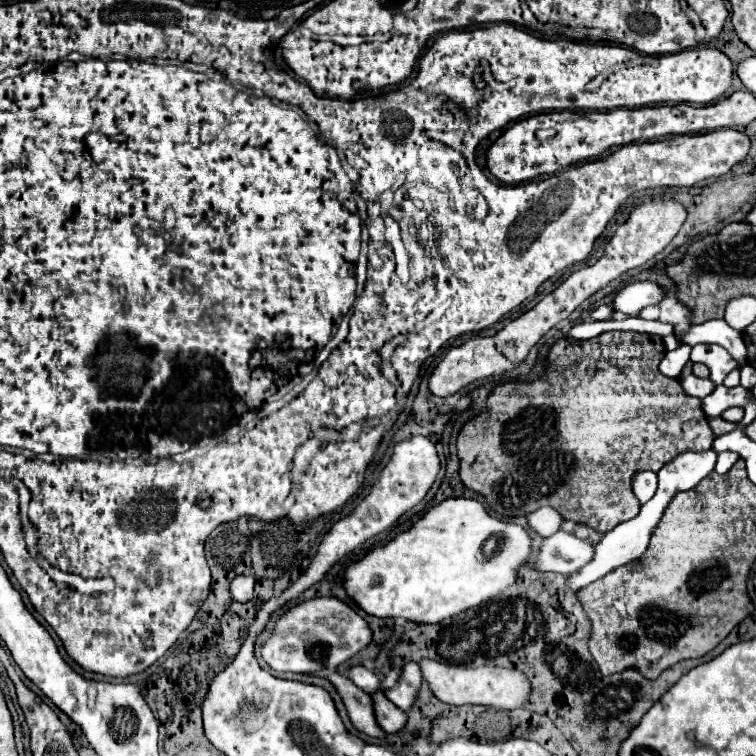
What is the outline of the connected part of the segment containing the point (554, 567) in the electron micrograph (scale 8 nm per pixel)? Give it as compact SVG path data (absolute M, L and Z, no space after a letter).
M558 531L552 537L546 537L538 553L530 559L532 567L542 573L572 573L592 559L594 547L588 541L578 539L572 533Z

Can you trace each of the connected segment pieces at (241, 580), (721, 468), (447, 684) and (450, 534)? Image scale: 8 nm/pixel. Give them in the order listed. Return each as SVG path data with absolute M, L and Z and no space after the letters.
M238 575L230 583L232 601L246 603L252 597L252 591L254 591L254 577L250 577L250 575Z
M724 451L718 455L718 463L716 463L716 473L724 475L736 461L740 459L740 455L736 455L734 451Z
M422 659L418 665L422 677L430 685L432 695L448 705L486 705L496 709L518 709L530 697L530 683L516 669L504 669L504 667L470 669L470 667L440 663L434 659Z
M446 499L426 511L408 531L354 561L344 573L344 589L368 615L402 617L420 625L440 623L510 587L530 553L526 527L490 517L476 499Z

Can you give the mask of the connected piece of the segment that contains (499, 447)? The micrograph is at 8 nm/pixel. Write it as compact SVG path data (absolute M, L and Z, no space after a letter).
M612 331L612 333L604 333L598 335L594 339L586 339L586 341L574 341L574 339L558 339L548 355L546 355L546 371L536 379L536 381L508 381L502 385L496 385L486 401L486 409L472 417L458 435L458 443L456 443L456 451L460 457L460 481L466 485L466 489L476 491L478 495L486 497L488 507L504 517L520 517L520 515L528 515L544 505L554 507L556 511L560 511L562 519L566 521L576 521L580 525L592 527L598 533L606 533L612 531L618 523L624 523L626 519L634 519L640 513L640 501L636 499L634 491L632 491L632 475L636 471L648 469L648 471L658 471L662 465L666 465L672 457L684 453L684 451L706 451L712 447L712 441L716 439L716 435L712 433L708 419L702 411L700 399L696 397L686 397L680 381L670 379L666 375L662 375L658 371L658 363L664 357L664 341L662 337L656 335L644 335L644 333L634 333L634 331Z

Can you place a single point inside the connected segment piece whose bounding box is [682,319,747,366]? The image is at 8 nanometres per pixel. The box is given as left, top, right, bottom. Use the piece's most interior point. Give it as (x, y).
(719, 332)

